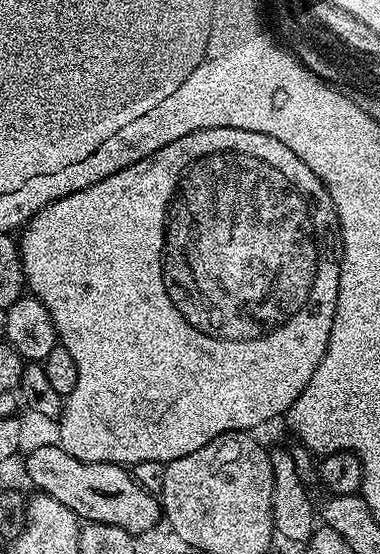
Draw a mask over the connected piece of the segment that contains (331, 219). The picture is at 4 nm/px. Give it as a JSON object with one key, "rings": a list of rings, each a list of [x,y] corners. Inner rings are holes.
{"rings":[[[203,128],[197,132],[191,132],[162,146],[162,150],[154,150],[154,154],[110,174],[110,178],[102,178],[74,194],[66,194],[50,202],[24,225],[18,236],[18,247],[20,265],[24,267],[24,282],[27,291],[37,296],[46,306],[46,310],[50,310],[50,318],[54,318],[59,343],[63,344],[66,350],[70,350],[70,358],[74,358],[74,366],[78,366],[78,386],[74,386],[72,393],[65,399],[64,413],[60,415],[58,421],[58,427],[60,427],[58,443],[61,448],[74,454],[74,458],[78,458],[81,464],[123,464],[125,466],[138,462],[169,464],[171,460],[177,460],[186,454],[194,454],[194,450],[206,446],[206,442],[218,438],[224,432],[252,432],[263,424],[270,423],[275,416],[283,417],[288,407],[298,398],[298,394],[302,394],[302,390],[310,382],[314,370],[318,370],[318,362],[322,362],[322,354],[326,354],[326,346],[330,342],[330,330],[334,326],[334,310],[340,302],[340,257],[342,255],[340,220],[336,216],[330,194],[324,188],[324,183],[316,177],[314,170],[310,170],[310,166],[306,166],[306,162],[302,162],[302,158],[298,158],[298,154],[294,154],[294,150],[290,150],[289,145],[278,142],[278,138],[273,136],[250,130]]]}

